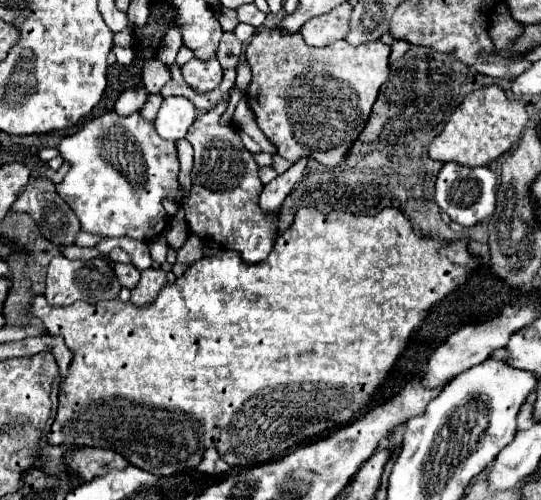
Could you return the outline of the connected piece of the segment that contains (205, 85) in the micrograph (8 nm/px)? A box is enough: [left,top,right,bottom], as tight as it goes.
[181,59,223,91]

